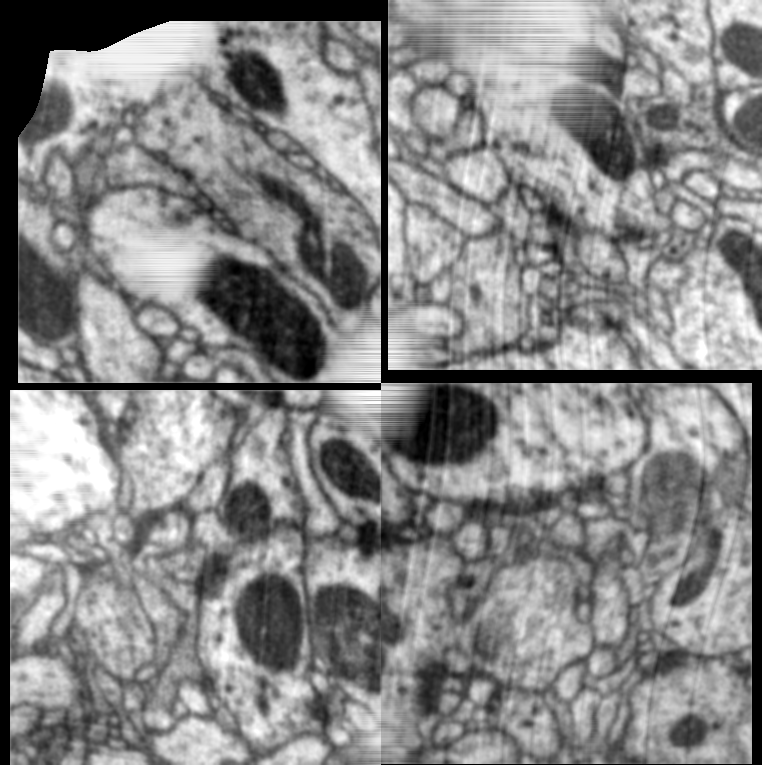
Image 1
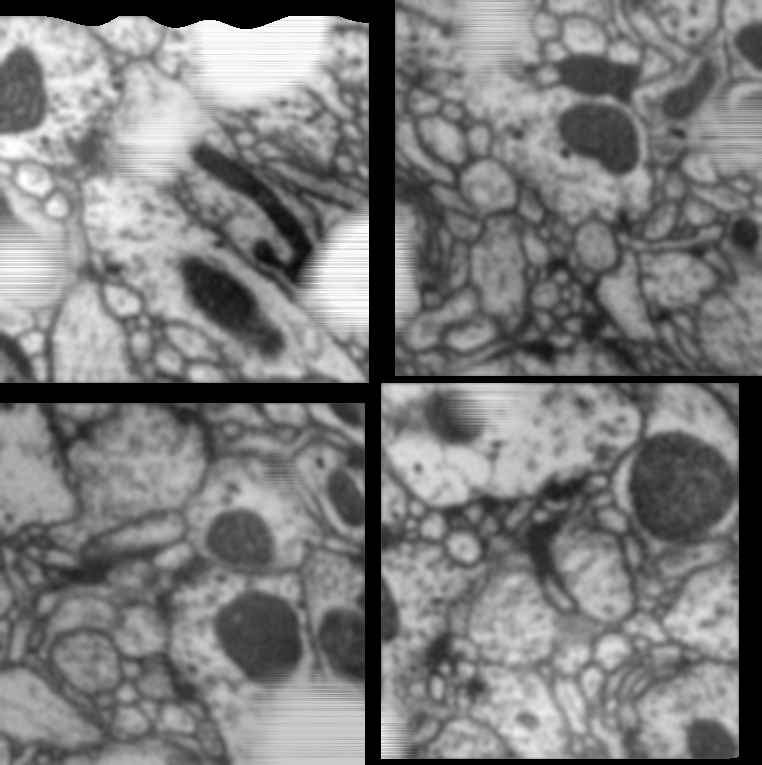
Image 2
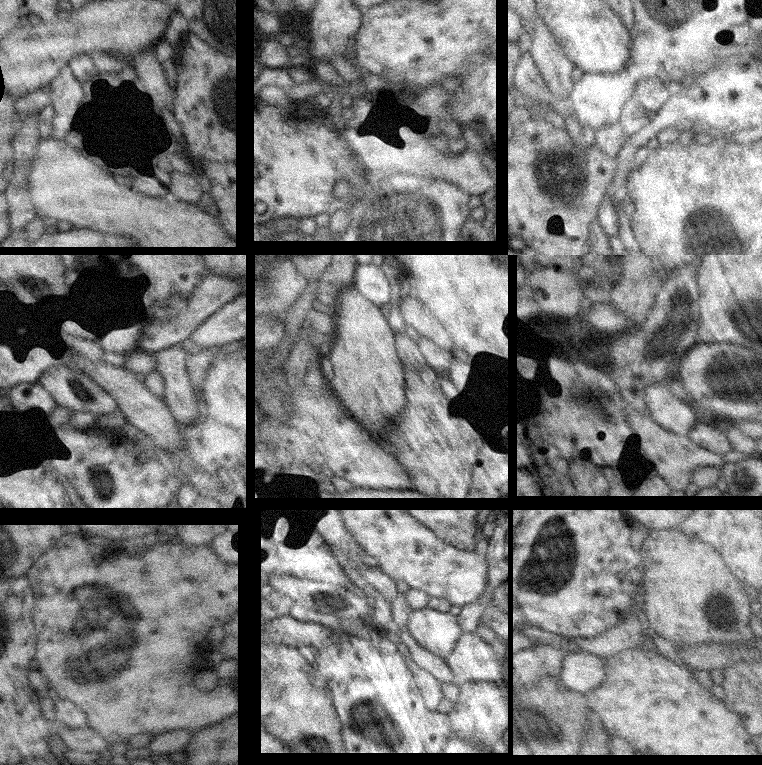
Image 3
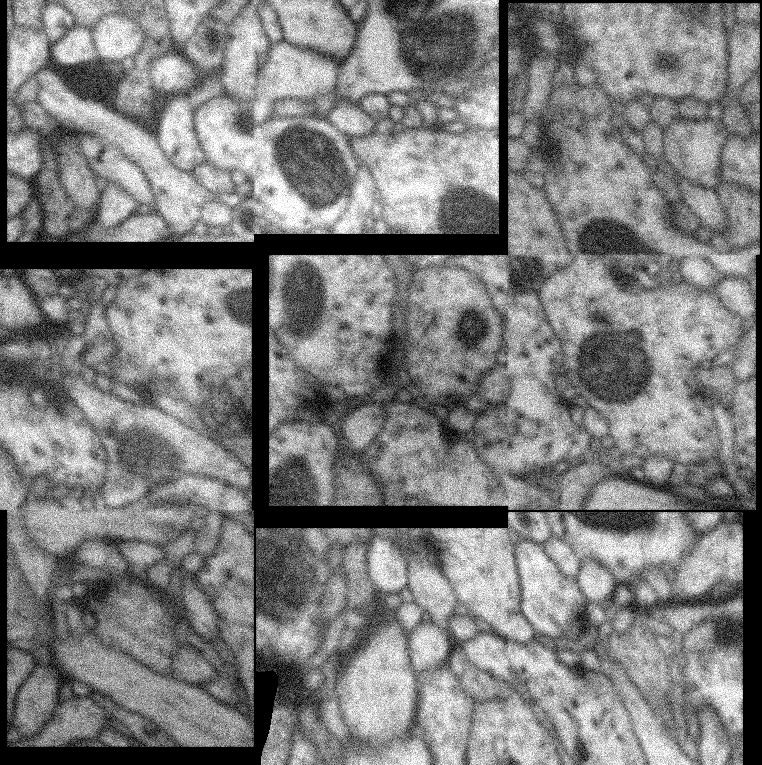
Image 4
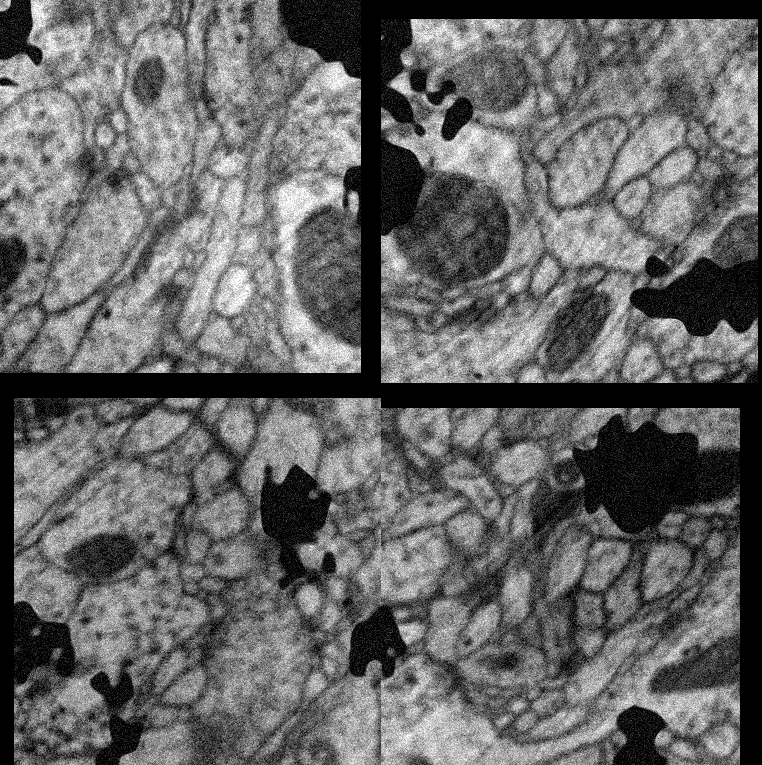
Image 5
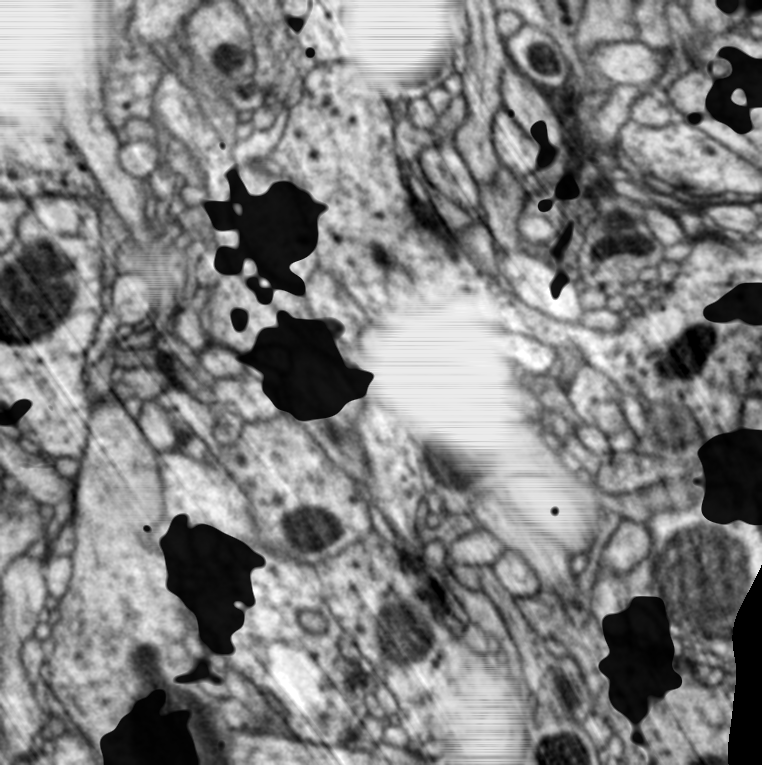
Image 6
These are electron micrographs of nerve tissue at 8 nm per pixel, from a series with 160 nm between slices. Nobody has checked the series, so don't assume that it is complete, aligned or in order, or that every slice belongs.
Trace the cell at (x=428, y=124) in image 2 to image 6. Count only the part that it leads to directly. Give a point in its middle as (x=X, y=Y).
(x=445, y=167)

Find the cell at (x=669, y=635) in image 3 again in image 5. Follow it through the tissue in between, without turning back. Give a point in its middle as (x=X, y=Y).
(x=161, y=123)

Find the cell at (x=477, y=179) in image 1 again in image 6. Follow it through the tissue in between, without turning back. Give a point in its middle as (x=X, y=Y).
(x=514, y=148)

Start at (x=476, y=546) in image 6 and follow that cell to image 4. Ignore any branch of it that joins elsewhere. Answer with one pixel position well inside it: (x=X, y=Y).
(x=696, y=270)

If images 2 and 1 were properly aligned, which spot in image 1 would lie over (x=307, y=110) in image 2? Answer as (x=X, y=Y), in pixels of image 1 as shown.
(x=340, y=104)

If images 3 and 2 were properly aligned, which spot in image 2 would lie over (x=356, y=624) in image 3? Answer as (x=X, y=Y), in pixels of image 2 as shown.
(x=327, y=161)

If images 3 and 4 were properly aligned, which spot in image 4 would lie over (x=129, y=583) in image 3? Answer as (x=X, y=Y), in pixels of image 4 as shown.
(x=636, y=304)

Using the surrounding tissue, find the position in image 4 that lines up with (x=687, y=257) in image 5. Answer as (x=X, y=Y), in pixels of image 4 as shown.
(x=677, y=368)

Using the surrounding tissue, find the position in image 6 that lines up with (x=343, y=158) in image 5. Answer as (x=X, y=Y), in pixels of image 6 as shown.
(x=17, y=171)

